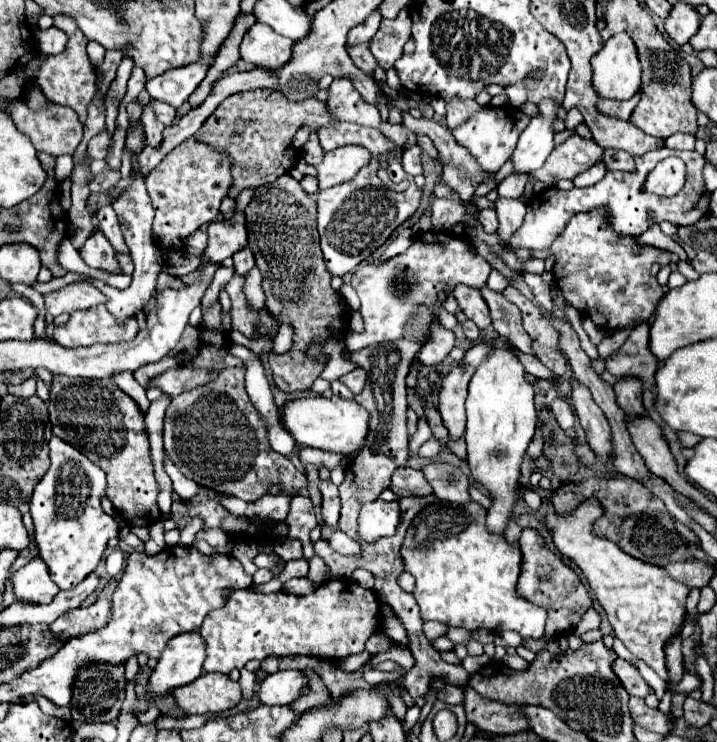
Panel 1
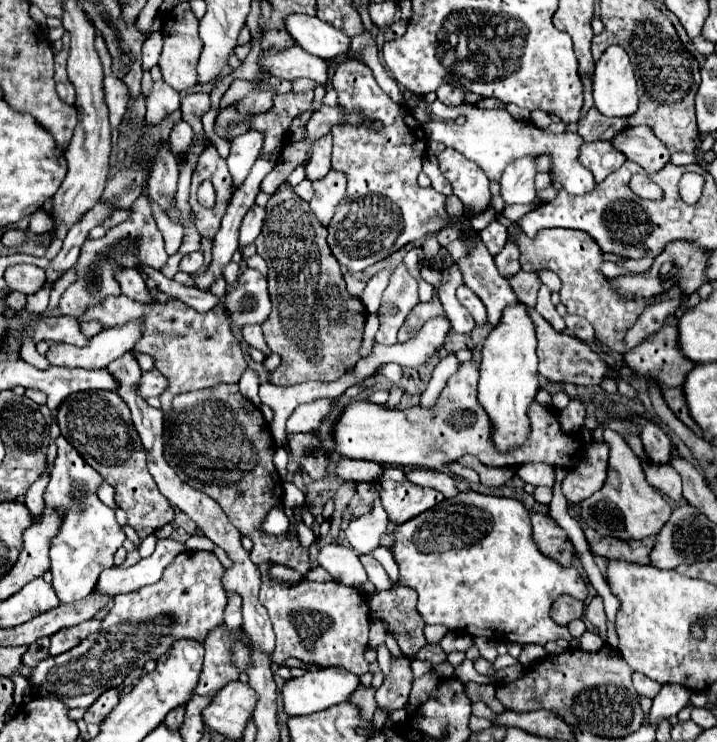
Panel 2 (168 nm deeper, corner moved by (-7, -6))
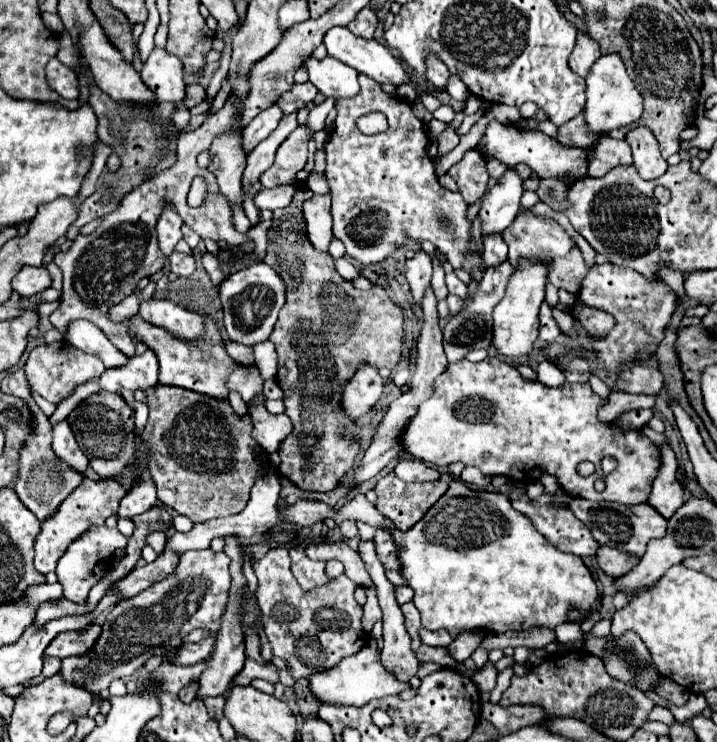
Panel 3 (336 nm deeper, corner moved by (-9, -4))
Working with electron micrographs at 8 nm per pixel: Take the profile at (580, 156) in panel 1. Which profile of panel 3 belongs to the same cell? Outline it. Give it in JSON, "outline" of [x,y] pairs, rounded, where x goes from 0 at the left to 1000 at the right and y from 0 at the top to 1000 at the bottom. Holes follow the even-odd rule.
{"outline":[[[837,185],[823,209],[823,220],[826,220],[826,239],[840,239],[859,222],[881,222],[881,206],[873,190]]]}

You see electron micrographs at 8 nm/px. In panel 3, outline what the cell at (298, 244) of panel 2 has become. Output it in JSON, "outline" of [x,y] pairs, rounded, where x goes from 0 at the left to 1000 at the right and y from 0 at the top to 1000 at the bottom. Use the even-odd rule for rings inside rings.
{"outline":[[[407,274],[399,282],[385,282],[379,298],[368,354],[399,379],[402,395],[377,460],[388,476],[385,513],[396,527],[399,559],[410,573],[404,589],[388,605],[393,616],[388,637],[424,662],[457,664],[491,632],[502,608],[497,592],[499,575],[474,549],[480,519],[502,492],[555,492],[563,425],[541,403],[536,387],[522,384],[516,392],[497,392],[488,379],[471,371],[466,349],[441,338],[430,325],[424,311],[427,301],[416,276]]]}

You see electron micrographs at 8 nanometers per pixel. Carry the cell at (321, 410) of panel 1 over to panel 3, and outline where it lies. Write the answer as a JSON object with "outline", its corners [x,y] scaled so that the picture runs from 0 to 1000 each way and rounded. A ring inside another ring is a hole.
{"outline":[[[681,481],[669,489],[656,489],[656,487],[639,487],[639,489],[628,489],[619,500],[619,505],[614,505],[608,511],[608,516],[603,519],[603,532],[586,543],[583,549],[583,557],[580,562],[566,573],[563,578],[563,586],[561,586],[561,594],[563,594],[563,605],[577,616],[577,619],[586,619],[591,624],[600,624],[600,627],[608,627],[608,629],[619,629],[619,627],[628,627],[633,621],[644,621],[647,627],[661,627],[667,629],[672,637],[678,640],[703,640],[703,643],[711,643],[714,648],[722,648],[722,651],[745,651],[753,646],[756,637],[767,637],[778,646],[781,656],[795,667],[795,670],[812,670],[812,673],[823,673],[823,675],[856,675],[856,678],[868,678],[868,681],[893,681],[893,678],[901,678],[904,675],[904,667],[909,662],[909,646],[915,643],[915,635],[921,632],[921,608],[918,602],[895,584],[895,581],[859,581],[859,575],[854,575],[854,570],[840,570],[834,567],[834,551],[845,543],[845,538],[840,538],[837,532],[831,532],[823,522],[823,516],[784,516],[781,522],[764,522],[753,513],[736,513],[731,511],[714,492],[709,492],[706,487],[695,484],[695,481]],[[842,616],[856,616],[862,621],[859,632],[848,640],[840,637],[840,629],[837,629],[837,621]],[[809,621],[826,621],[831,627],[831,637],[823,640],[823,643],[809,643],[806,635],[803,635],[803,627]],[[831,646],[840,646],[845,651],[845,662],[834,664],[828,659],[828,648]]]}

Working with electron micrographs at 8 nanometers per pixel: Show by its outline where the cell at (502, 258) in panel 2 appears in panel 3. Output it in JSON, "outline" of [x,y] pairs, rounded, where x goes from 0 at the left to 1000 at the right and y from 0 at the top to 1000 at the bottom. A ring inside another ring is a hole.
{"outline":[[[709,352],[695,360],[683,360],[675,368],[672,379],[667,381],[658,403],[650,408],[650,416],[644,416],[642,422],[636,422],[625,430],[625,435],[619,441],[619,473],[622,473],[622,481],[628,489],[647,484],[650,476],[658,470],[681,470],[686,465],[686,416],[703,400],[703,389],[706,389],[706,381],[709,381],[709,373],[714,371],[714,365],[717,365],[717,360]]]}

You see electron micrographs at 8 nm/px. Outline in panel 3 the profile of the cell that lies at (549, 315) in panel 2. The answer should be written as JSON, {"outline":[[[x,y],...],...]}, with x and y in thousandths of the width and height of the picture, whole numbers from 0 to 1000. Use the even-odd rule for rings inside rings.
{"outline":[[[759,408],[753,414],[753,451],[750,451],[750,457],[756,457],[759,462],[770,462],[770,460],[775,460],[775,454],[781,449],[784,446],[770,427],[770,414],[764,408]]]}

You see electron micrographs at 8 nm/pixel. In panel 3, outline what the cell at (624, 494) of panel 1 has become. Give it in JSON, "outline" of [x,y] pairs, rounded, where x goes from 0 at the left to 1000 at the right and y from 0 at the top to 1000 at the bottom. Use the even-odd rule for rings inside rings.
{"outline":[[[842,735],[842,737],[834,740],[831,756],[834,756],[834,764],[837,764],[848,778],[865,778],[865,775],[876,772],[881,764],[887,764],[890,751],[887,751],[887,748],[868,745],[868,743],[862,743],[862,740],[854,740],[854,737],[845,737],[845,735]]]}

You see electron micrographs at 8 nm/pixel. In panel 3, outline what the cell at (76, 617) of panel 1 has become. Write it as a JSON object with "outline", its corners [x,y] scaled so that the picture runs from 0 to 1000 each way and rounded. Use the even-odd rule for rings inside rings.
{"outline":[[[126,842],[117,853],[112,850],[89,850],[73,861],[73,867],[64,872],[64,885],[98,885],[98,883],[117,883],[123,875],[131,872],[131,864],[139,858],[142,845]]]}

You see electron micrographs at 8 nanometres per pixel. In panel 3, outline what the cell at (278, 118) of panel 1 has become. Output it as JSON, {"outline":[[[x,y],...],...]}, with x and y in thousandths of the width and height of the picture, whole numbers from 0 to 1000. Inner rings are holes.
{"outline":[[[432,109],[413,112],[404,123],[399,123],[396,128],[391,128],[388,139],[391,139],[396,155],[402,155],[407,150],[416,150],[416,147],[432,142],[441,133],[441,128],[444,128],[444,123],[441,123],[441,117]]]}

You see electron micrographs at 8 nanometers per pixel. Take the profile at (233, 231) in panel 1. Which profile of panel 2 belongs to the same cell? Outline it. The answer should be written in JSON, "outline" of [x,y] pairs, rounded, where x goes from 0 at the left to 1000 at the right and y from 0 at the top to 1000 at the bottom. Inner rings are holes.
{"outline":[[[351,276],[349,284],[338,295],[338,303],[335,303],[335,319],[332,319],[335,338],[357,325],[363,309],[365,309],[365,298],[368,298],[368,282],[360,276]]]}

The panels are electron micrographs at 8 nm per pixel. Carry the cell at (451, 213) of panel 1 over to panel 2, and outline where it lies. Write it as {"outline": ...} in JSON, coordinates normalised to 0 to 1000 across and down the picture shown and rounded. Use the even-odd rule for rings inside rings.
{"outline":[[[616,204],[611,209],[611,220],[616,236],[630,247],[630,257],[644,271],[647,282],[653,282],[661,292],[678,284],[686,263],[683,244],[675,230],[639,204]]]}

